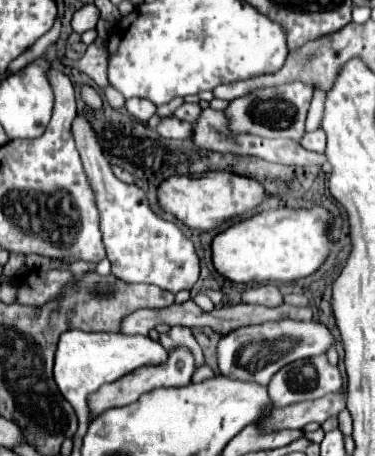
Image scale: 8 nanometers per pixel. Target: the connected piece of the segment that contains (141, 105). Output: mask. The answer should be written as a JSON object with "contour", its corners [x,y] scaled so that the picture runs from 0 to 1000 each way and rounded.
{"contour":[[[339,217],[333,239],[344,243],[349,257],[371,261],[376,270],[392,270],[419,248],[419,235],[392,217]]]}

